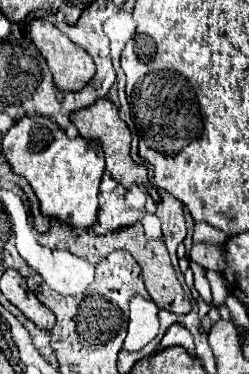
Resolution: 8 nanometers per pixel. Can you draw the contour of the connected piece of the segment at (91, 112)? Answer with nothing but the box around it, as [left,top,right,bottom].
[72,98,148,188]

